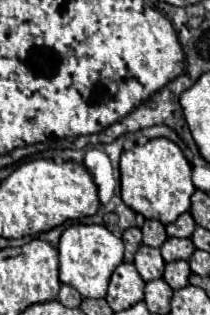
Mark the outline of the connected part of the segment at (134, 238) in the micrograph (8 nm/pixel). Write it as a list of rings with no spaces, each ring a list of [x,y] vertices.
[[[139,228],[125,230],[123,242],[125,242],[125,262],[133,262],[133,256],[137,252],[137,248],[141,246],[141,230]]]

